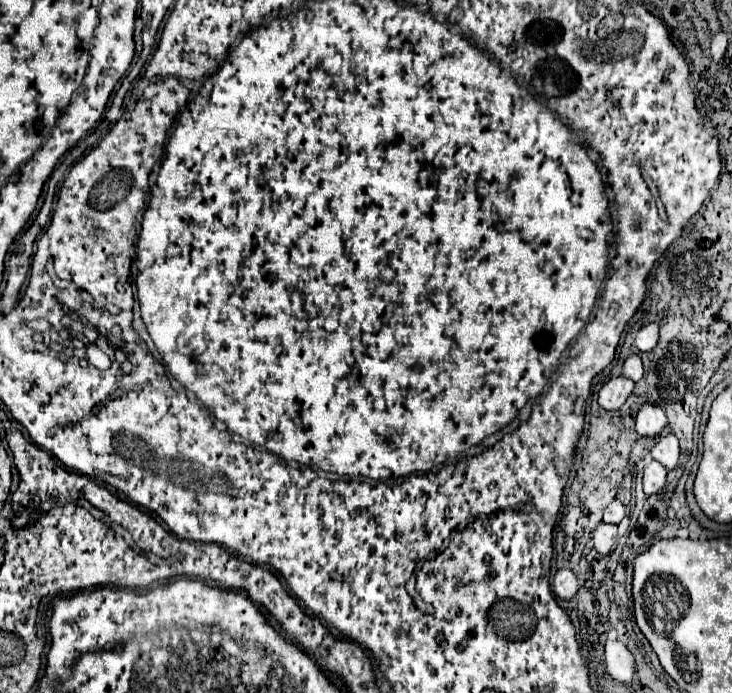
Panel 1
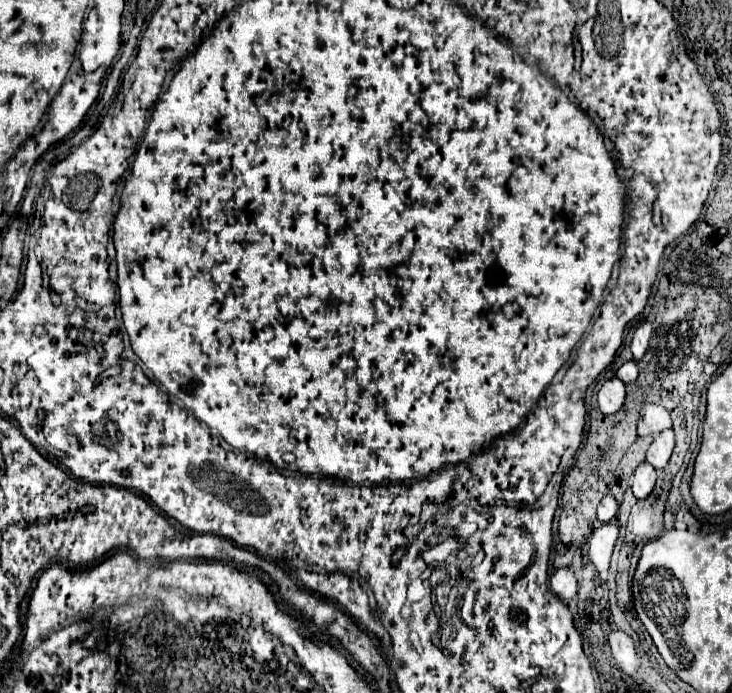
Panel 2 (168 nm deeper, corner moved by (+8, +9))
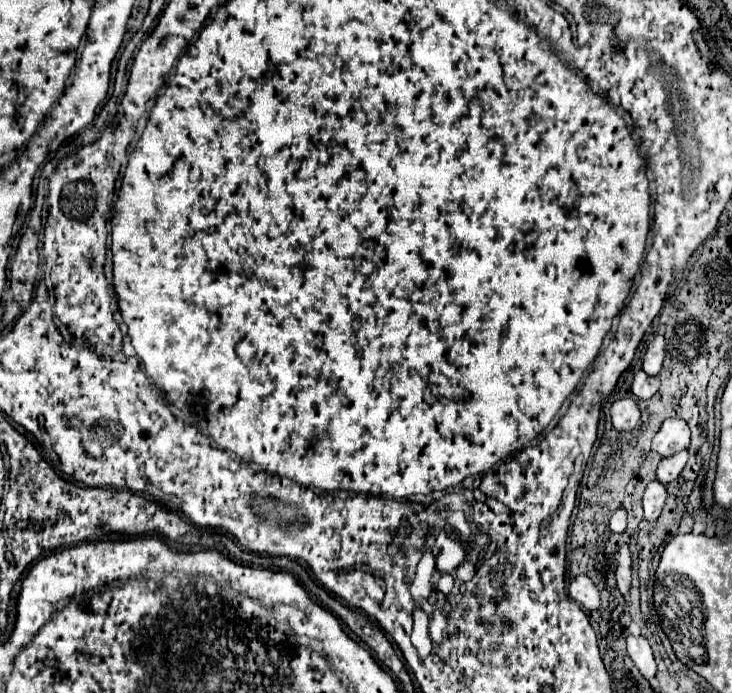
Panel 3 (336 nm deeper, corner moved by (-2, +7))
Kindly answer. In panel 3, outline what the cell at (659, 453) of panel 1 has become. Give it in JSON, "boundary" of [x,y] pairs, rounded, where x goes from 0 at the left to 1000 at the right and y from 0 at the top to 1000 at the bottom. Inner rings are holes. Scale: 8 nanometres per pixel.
{"boundary":[[[932,651],[929,657],[918,657],[918,659],[904,662],[899,671],[899,680],[896,680],[899,694],[907,700],[923,694],[929,688],[934,671],[937,671],[937,662],[940,662],[940,651]]]}

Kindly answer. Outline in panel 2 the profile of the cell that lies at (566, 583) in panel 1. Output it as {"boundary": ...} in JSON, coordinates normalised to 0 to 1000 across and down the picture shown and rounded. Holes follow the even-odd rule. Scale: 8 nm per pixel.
{"boundary":[[[762,821],[751,833],[751,850],[768,864],[768,867],[781,867],[787,861],[787,835],[779,821]]]}

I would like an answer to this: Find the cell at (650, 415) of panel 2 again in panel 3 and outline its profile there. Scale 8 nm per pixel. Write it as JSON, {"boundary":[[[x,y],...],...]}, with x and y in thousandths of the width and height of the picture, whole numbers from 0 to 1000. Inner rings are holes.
{"boundary":[[[910,605],[891,633],[891,651],[896,651],[902,659],[923,657],[934,651],[943,639],[943,619],[932,605]]]}

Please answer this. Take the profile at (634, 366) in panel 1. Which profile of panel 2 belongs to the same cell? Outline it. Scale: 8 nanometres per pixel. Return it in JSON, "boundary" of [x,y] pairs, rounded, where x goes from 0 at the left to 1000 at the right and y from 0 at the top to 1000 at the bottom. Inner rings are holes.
{"boundary":[[[855,521],[855,524],[842,535],[842,544],[850,547],[852,553],[866,550],[866,547],[872,544],[872,530],[869,530],[869,524],[866,524],[866,521]]]}

